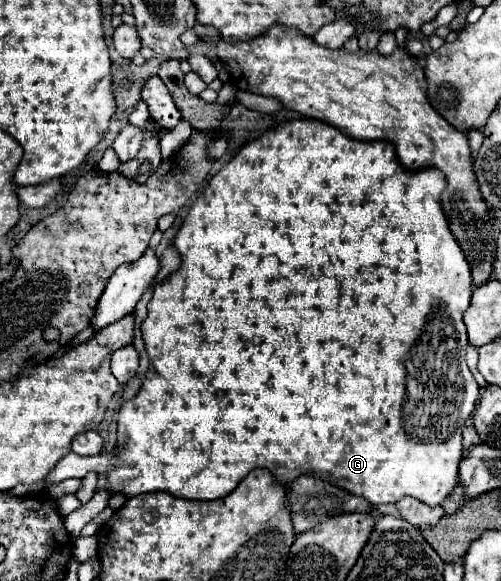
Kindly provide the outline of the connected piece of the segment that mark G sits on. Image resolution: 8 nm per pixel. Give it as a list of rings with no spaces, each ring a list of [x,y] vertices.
[[[297,118],[297,120],[285,120],[281,124],[277,124],[275,128],[267,130],[261,134],[261,138],[247,142],[243,148],[239,148],[239,152],[227,162],[223,164],[223,168],[209,180],[207,188],[203,190],[203,200],[205,204],[193,204],[191,212],[187,214],[187,218],[183,220],[183,226],[179,228],[173,246],[177,248],[179,256],[181,256],[181,266],[179,270],[175,270],[173,274],[169,274],[163,282],[159,282],[155,286],[153,298],[147,306],[147,318],[141,324],[141,332],[143,332],[143,340],[145,340],[145,348],[149,354],[149,370],[145,374],[143,386],[139,390],[139,394],[121,406],[119,410],[119,432],[117,432],[117,446],[119,446],[119,454],[99,454],[99,456],[91,456],[91,458],[83,458],[75,452],[69,452],[69,456],[61,458],[55,466],[55,470],[47,476],[49,484],[61,482],[65,478],[83,478],[87,472],[107,472],[109,482],[105,486],[103,492],[97,492],[95,498],[91,502],[87,502],[87,506],[81,506],[79,510],[71,512],[69,516],[65,516],[65,528],[69,532],[69,536],[75,540],[81,532],[81,528],[85,524],[89,524],[105,506],[107,506],[107,498],[109,492],[123,492],[127,496],[137,496],[137,494],[147,494],[147,492],[169,492],[177,498],[187,498],[187,500],[217,500],[227,496],[229,492],[233,492],[237,488],[237,484],[241,482],[241,478],[245,478],[253,468],[267,468],[273,472],[273,476],[277,480],[281,480],[283,484],[293,482],[297,476],[301,474],[310,474],[320,477],[328,482],[335,482],[337,486],[349,490],[355,496],[363,496],[365,500],[369,500],[373,506],[377,504],[389,504],[389,502],[397,502],[405,496],[417,498],[423,504],[429,506],[441,506],[451,494],[453,488],[459,484],[459,464],[461,464],[461,430],[465,426],[465,420],[471,416],[475,402],[479,398],[479,386],[473,378],[473,374],[469,372],[467,364],[465,364],[465,348],[467,348],[467,332],[465,332],[465,324],[463,324],[463,312],[469,308],[471,304],[471,294],[473,294],[473,278],[471,278],[471,268],[469,262],[465,260],[465,252],[461,250],[461,246],[457,244],[457,238],[453,236],[451,228],[449,228],[449,220],[445,216],[445,210],[441,208],[441,192],[445,192],[447,188],[447,180],[445,174],[437,168],[423,168],[423,170],[407,170],[401,162],[397,162],[397,154],[395,154],[395,146],[385,142],[385,140],[353,140],[349,136],[345,136],[339,128],[333,128],[331,124],[325,124],[321,120],[313,120],[313,118]]]

